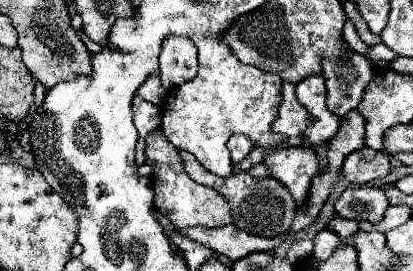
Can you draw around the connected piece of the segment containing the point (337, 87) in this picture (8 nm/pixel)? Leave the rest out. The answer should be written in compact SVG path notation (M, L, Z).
M362 54L324 60L322 70L328 88L328 110L338 118L360 104L362 90L374 74L374 66Z

